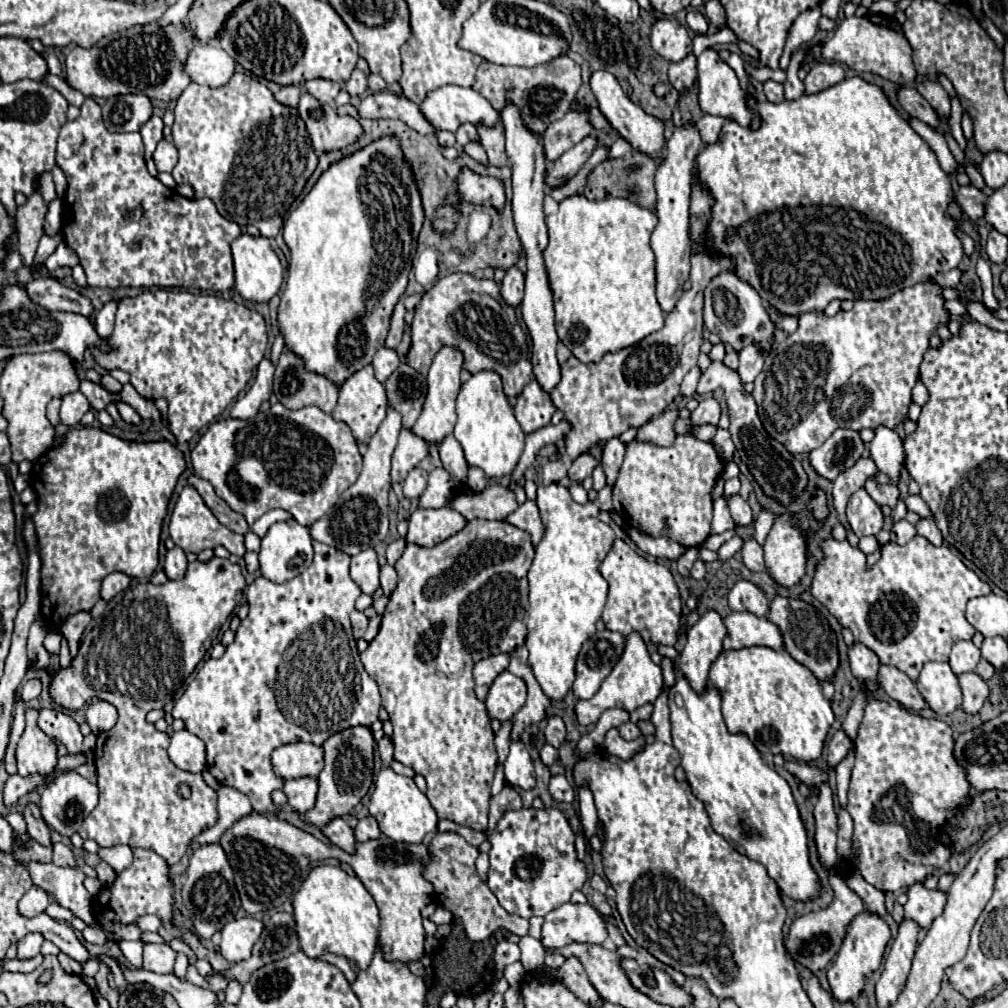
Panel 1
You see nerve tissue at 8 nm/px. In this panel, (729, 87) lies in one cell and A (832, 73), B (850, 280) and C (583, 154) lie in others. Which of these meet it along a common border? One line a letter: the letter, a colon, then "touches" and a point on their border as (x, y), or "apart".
A: apart
B: touches (739, 85)
C: apart

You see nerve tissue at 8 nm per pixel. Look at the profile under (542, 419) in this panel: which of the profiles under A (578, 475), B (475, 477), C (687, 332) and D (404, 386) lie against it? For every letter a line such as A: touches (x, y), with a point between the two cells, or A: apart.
A: apart
B: apart
C: touches (553, 401)
D: apart

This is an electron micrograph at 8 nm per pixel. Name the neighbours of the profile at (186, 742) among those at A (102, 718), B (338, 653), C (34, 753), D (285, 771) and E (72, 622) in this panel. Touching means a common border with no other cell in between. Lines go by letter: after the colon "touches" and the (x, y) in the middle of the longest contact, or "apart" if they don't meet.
A: apart
B: touches (203, 742)
C: apart
D: apart
E: apart

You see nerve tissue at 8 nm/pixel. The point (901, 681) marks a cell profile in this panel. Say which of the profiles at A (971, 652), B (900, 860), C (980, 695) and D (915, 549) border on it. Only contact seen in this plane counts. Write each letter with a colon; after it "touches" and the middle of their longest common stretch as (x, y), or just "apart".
A: apart
B: touches (905, 707)
C: apart
D: touches (899, 670)

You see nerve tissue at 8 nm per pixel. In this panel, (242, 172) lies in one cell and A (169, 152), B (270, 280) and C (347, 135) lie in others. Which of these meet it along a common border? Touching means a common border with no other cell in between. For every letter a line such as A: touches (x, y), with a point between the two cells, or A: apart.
A: touches (178, 156)
B: touches (266, 237)
C: touches (302, 119)

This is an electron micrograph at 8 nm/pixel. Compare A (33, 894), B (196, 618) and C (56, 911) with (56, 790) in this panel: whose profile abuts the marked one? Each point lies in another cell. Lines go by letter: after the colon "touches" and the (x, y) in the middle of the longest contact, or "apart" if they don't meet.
A: apart
B: touches (93, 809)
C: apart

